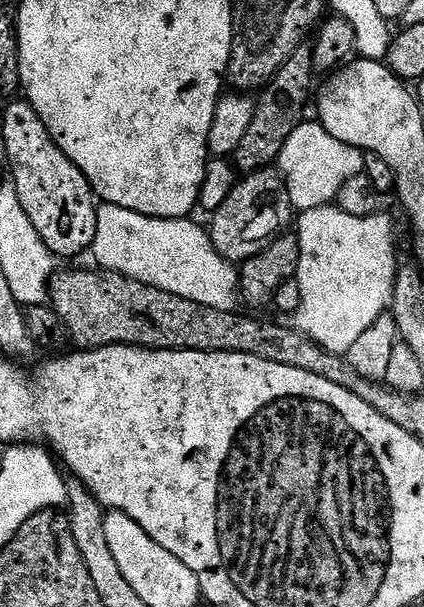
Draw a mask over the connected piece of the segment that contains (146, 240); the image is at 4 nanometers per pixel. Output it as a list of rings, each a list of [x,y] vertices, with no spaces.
[[[105,202],[97,208],[96,216],[98,225],[90,251],[99,268],[212,309],[237,310],[240,303],[239,268],[214,249],[211,234],[205,226],[203,228],[191,218],[146,217]]]

